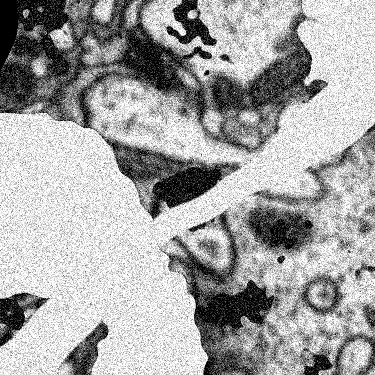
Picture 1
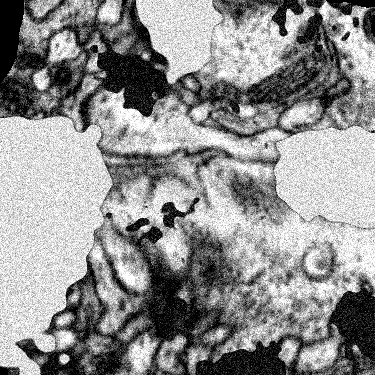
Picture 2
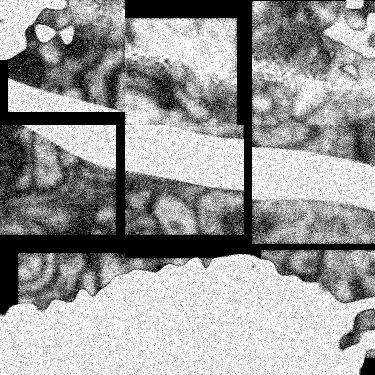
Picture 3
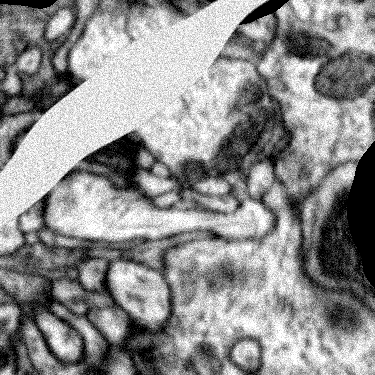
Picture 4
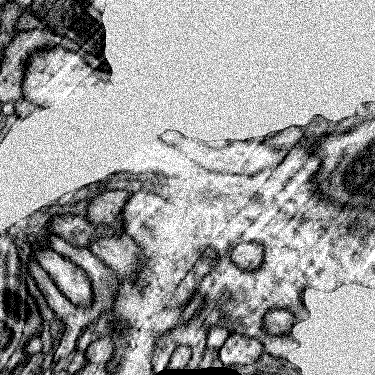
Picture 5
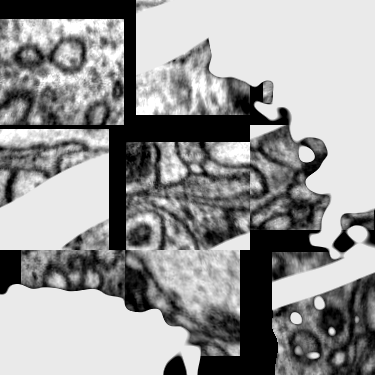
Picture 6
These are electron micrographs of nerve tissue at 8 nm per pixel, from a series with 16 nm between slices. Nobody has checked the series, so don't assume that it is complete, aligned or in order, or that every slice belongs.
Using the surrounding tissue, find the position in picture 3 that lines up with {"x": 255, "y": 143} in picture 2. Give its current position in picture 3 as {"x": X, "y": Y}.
{"x": 276, "y": 133}

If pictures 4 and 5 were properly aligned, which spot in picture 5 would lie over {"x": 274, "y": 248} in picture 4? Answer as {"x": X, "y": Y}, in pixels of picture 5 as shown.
{"x": 274, "y": 179}

